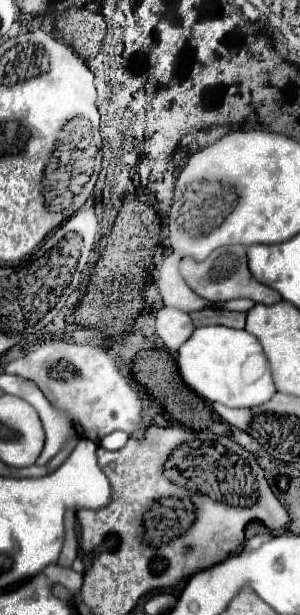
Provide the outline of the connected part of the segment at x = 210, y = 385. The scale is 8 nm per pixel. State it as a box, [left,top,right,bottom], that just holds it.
[176,326,276,408]

